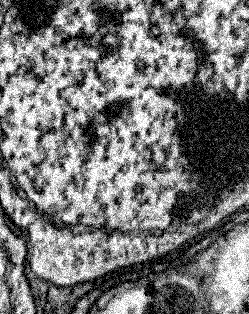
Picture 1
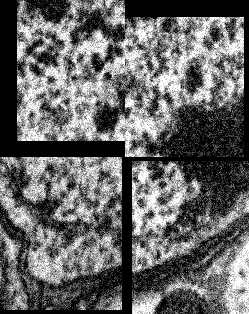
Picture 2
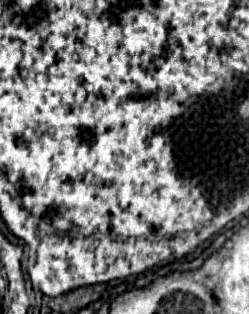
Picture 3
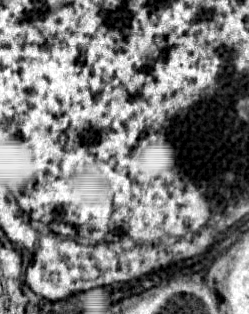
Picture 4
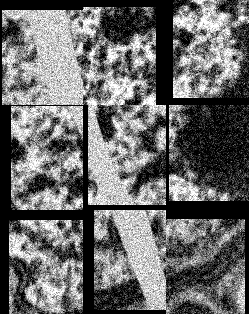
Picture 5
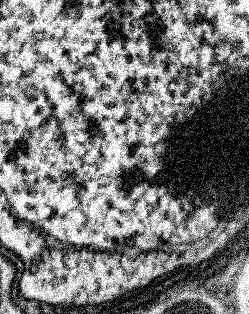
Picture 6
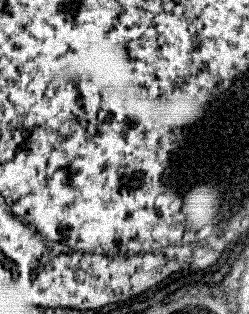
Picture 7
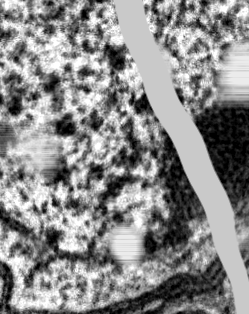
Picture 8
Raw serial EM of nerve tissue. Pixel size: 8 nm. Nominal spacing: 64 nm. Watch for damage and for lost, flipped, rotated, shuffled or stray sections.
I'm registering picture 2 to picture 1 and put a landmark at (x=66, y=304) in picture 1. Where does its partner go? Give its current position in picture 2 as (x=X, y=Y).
(x=63, y=299)

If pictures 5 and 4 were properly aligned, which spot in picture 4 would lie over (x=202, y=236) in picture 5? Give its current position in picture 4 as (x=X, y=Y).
(x=195, y=230)

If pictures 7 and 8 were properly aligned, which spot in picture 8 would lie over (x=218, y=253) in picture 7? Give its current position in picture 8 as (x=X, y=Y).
(x=209, y=255)

